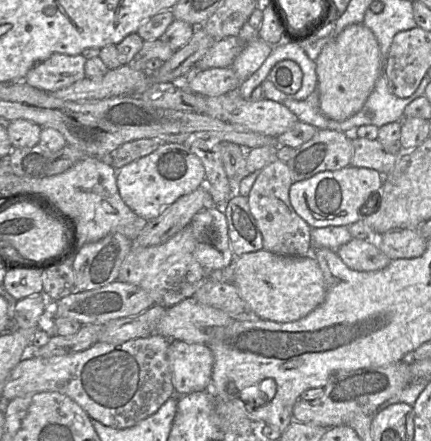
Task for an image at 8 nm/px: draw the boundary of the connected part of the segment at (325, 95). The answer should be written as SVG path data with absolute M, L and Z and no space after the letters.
M363 23L347 26L327 43L315 64L320 110L336 121L345 120L362 109L382 73L378 41Z

